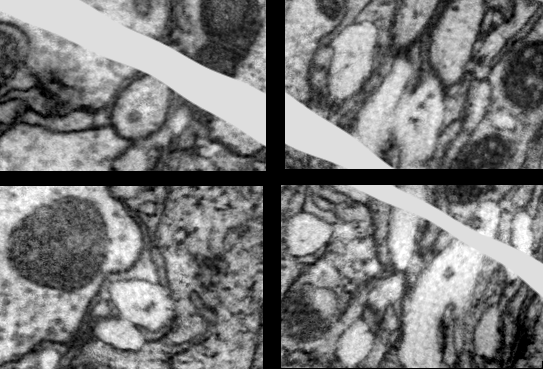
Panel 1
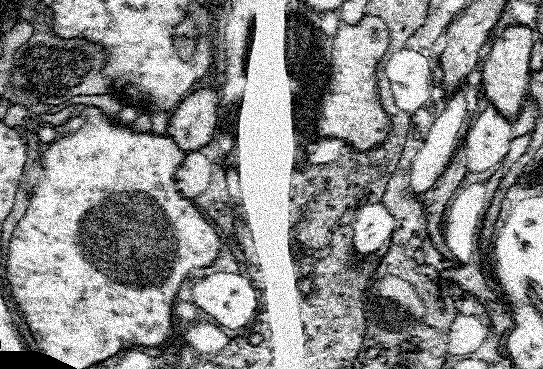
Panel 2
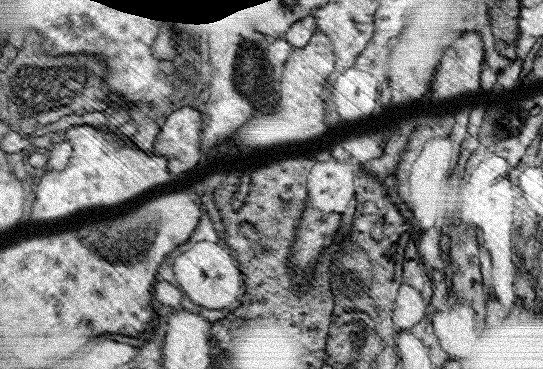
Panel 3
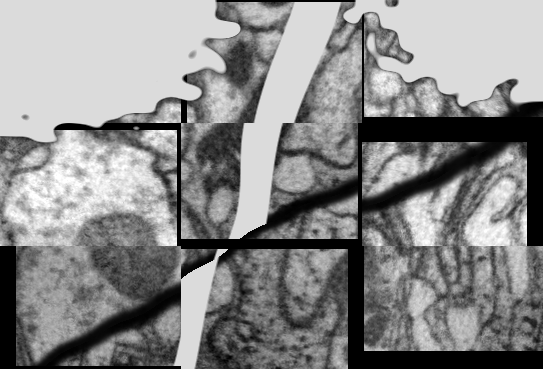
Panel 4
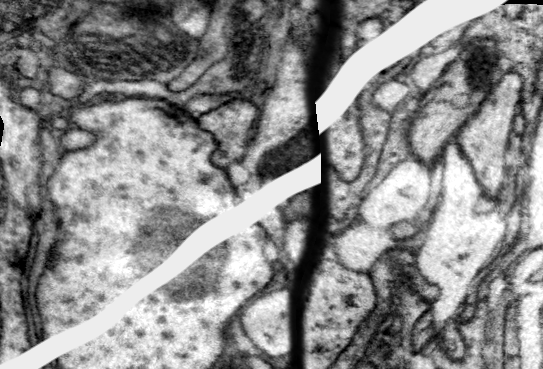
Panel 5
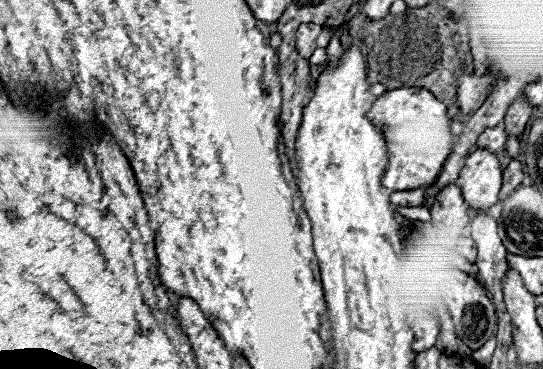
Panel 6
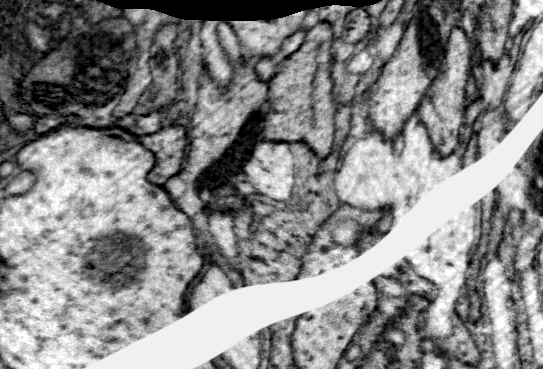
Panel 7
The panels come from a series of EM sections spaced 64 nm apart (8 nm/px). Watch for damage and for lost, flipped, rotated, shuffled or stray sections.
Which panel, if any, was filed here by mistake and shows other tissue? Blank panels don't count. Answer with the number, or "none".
6

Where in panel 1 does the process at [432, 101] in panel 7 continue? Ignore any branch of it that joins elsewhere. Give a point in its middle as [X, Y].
[453, 41]

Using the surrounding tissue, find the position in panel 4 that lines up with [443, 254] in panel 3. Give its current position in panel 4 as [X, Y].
[457, 250]

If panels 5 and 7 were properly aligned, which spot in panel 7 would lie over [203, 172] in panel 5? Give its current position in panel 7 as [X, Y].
[143, 186]

